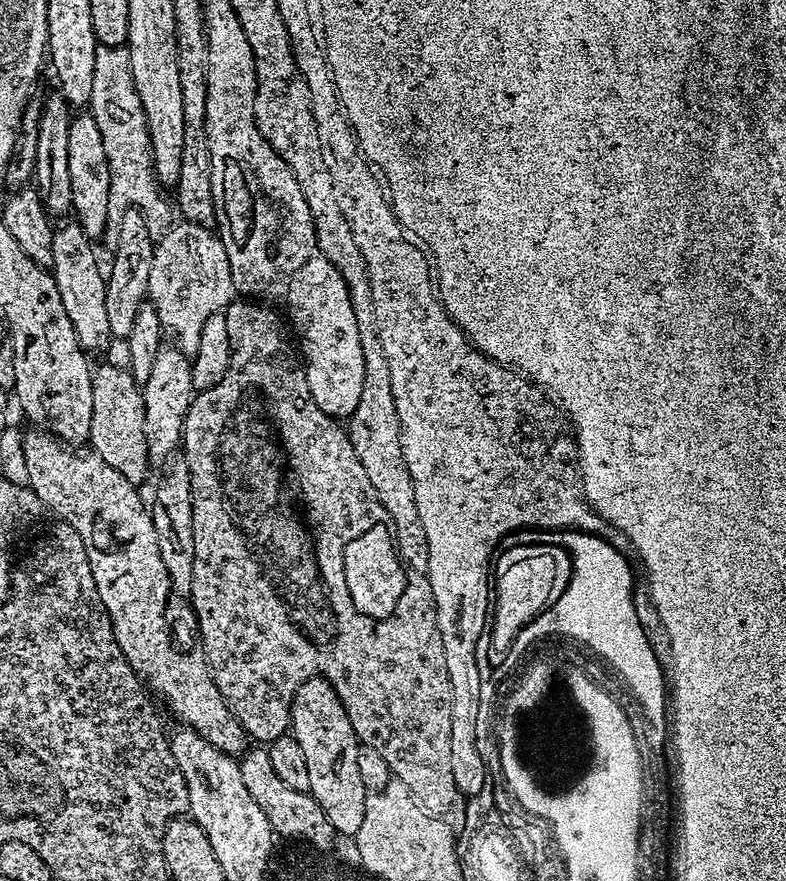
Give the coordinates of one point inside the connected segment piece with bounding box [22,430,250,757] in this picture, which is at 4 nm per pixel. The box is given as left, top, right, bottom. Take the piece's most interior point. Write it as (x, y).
(80, 488)

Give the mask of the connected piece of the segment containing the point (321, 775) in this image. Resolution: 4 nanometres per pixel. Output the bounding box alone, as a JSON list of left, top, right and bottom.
[290,676,368,838]

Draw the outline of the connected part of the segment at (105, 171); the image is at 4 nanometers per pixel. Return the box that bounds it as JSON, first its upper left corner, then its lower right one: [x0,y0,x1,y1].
[66,112,109,240]

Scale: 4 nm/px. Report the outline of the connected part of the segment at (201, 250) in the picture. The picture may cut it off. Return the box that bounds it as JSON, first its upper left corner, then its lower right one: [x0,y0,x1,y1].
[147,222,234,358]

